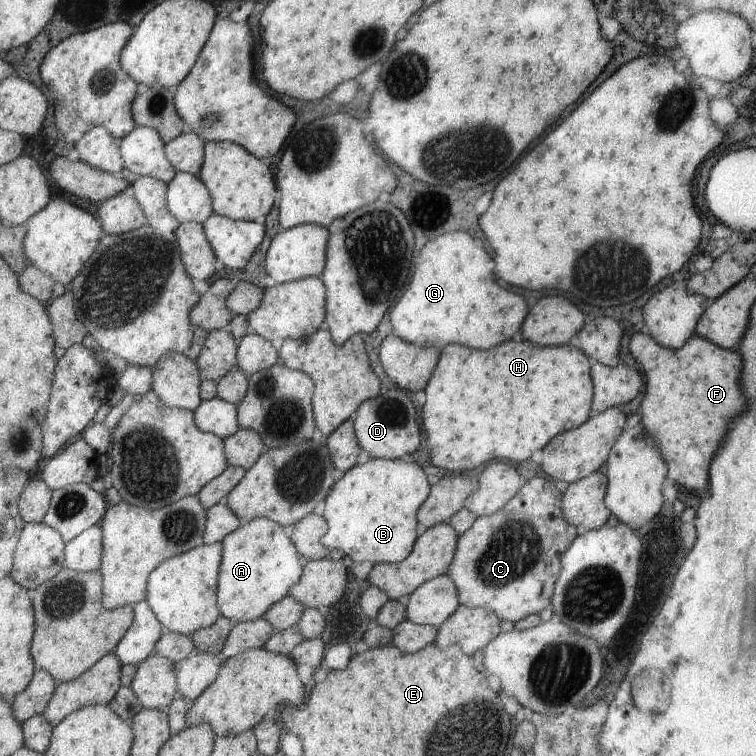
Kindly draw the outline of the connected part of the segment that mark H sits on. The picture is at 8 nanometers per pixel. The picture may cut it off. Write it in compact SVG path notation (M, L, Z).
M525 340L521 342L505 342L499 346L493 346L489 350L471 349L459 346L457 343L449 343L440 348L437 364L433 367L430 379L424 388L425 402L421 411L421 422L425 436L427 436L427 446L429 447L429 462L434 467L443 470L473 470L489 460L503 458L511 462L521 462L527 460L534 450L542 449L556 434L574 429L583 424L591 415L590 404L592 399L592 380L590 377L590 365L592 361L587 358L577 347L572 345L542 347L533 345Z

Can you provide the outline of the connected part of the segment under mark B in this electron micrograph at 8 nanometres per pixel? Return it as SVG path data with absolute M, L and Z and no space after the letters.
M369 459L364 464L352 466L343 476L333 483L329 494L325 497L322 517L327 523L327 530L320 538L325 548L341 550L348 562L363 561L374 563L401 562L412 549L417 534L416 512L419 505L427 498L430 484L424 470L415 463L404 459Z

